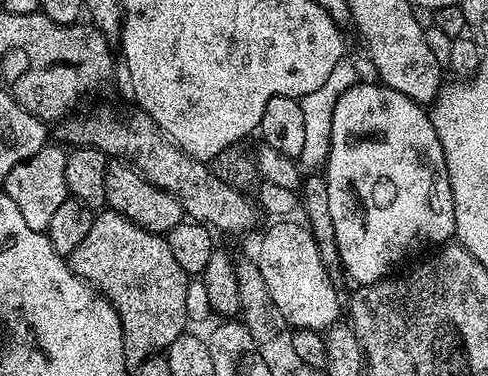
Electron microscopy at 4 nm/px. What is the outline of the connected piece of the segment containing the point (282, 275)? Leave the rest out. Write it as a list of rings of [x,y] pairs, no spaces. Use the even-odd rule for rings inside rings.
[[[278,220],[266,230],[262,243],[258,246],[256,261],[260,272],[266,278],[268,288],[274,292],[274,303],[281,306],[284,312],[284,320],[290,322],[294,330],[316,330],[325,332],[339,321],[338,314],[338,292],[335,288],[336,282],[330,278],[322,260],[320,252],[317,251],[316,240],[310,234],[309,229],[301,221]]]

